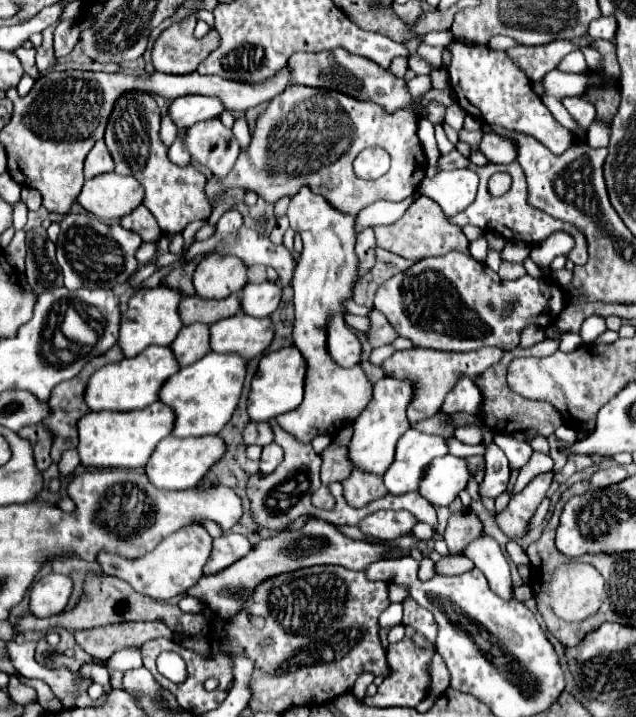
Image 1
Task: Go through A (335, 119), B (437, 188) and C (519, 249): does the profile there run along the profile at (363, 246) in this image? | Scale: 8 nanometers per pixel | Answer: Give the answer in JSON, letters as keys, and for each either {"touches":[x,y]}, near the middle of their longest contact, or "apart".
{"A":"apart","B":"apart","C":"apart"}

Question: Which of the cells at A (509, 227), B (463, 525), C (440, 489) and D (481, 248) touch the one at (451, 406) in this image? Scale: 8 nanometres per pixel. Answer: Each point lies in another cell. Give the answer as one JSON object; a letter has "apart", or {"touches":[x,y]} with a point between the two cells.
{"A":"apart","B":"apart","C":"apart","D":"apart"}

